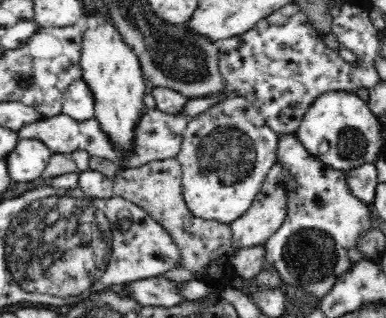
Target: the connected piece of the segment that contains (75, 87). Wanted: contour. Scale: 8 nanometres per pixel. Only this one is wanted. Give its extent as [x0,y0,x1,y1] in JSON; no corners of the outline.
[62,79,95,121]

